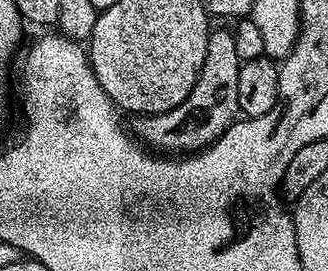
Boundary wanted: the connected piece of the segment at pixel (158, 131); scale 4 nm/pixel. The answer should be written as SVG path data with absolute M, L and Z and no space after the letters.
M213 27L206 42L206 62L202 62L198 82L194 82L194 90L190 90L186 102L157 116L139 117L135 121L135 135L149 149L164 154L191 154L207 148L241 115L238 106L238 70L241 63L234 46L232 28Z

